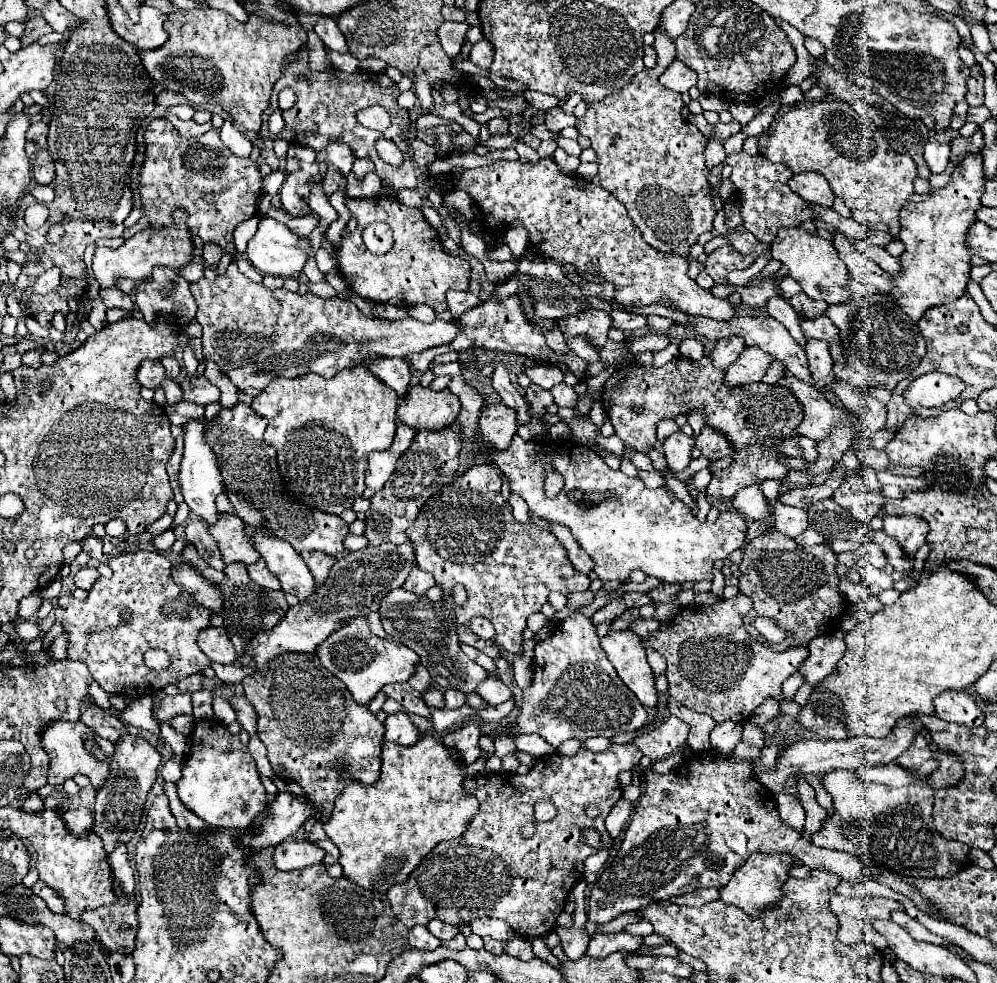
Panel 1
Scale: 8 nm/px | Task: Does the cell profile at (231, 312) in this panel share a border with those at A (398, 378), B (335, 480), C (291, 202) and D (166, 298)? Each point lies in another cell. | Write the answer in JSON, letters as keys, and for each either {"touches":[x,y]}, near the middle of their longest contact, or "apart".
{"A":{"touches":[384,358]},"B":{"touches":[314,373]},"C":"apart","D":{"touches":[194,300]}}

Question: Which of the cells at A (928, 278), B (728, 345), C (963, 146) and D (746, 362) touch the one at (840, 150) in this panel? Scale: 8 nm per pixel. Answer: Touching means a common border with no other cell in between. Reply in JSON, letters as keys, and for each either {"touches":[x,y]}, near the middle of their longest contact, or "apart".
{"A":{"touches":[899,218]},"B":"apart","C":"apart","D":"apart"}

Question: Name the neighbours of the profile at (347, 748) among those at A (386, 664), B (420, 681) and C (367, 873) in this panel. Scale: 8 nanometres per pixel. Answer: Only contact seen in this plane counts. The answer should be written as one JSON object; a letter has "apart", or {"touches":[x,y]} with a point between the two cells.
{"A":{"touches":[340,679]},"B":"apart","C":{"touches":[359,781]}}

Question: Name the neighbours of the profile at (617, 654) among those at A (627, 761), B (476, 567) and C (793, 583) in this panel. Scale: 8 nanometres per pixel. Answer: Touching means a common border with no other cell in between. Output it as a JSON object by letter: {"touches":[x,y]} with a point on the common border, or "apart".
{"A":"apart","B":"apart","C":"apart"}

